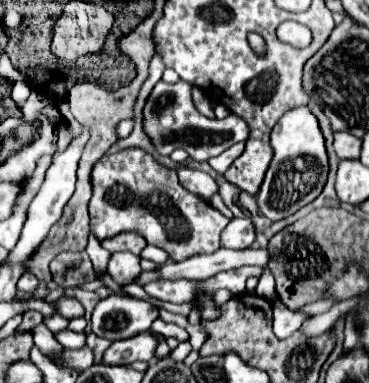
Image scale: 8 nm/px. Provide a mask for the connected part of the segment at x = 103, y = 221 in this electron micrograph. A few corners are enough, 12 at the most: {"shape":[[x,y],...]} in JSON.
{"shape":[[142,148],[92,166],[90,230],[138,232],[174,262],[230,218]]}

